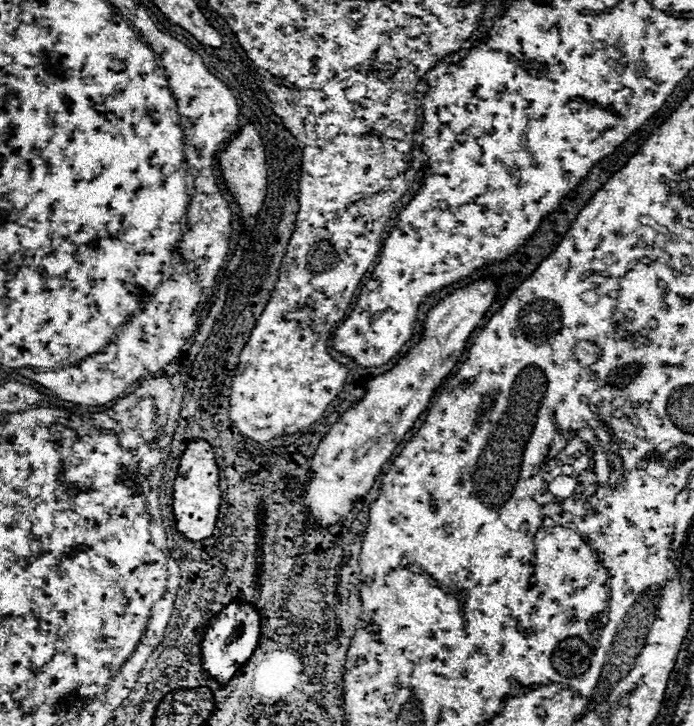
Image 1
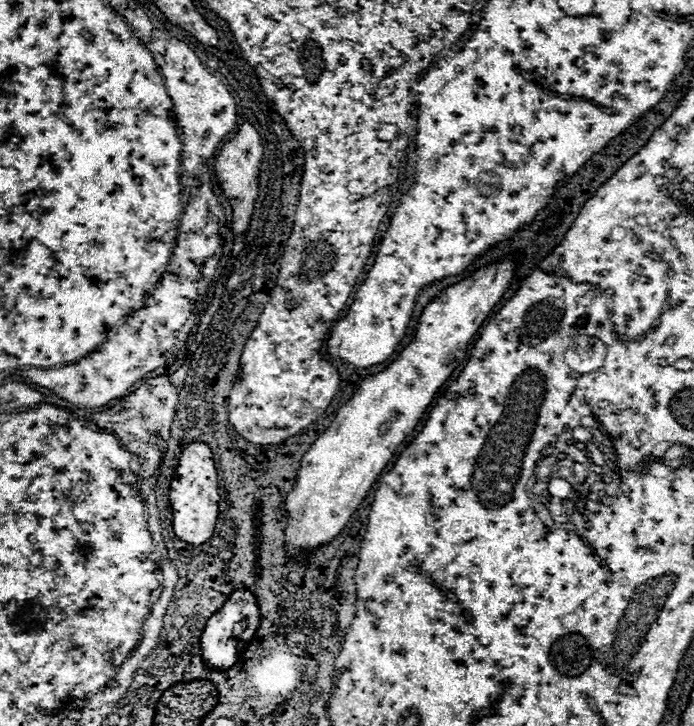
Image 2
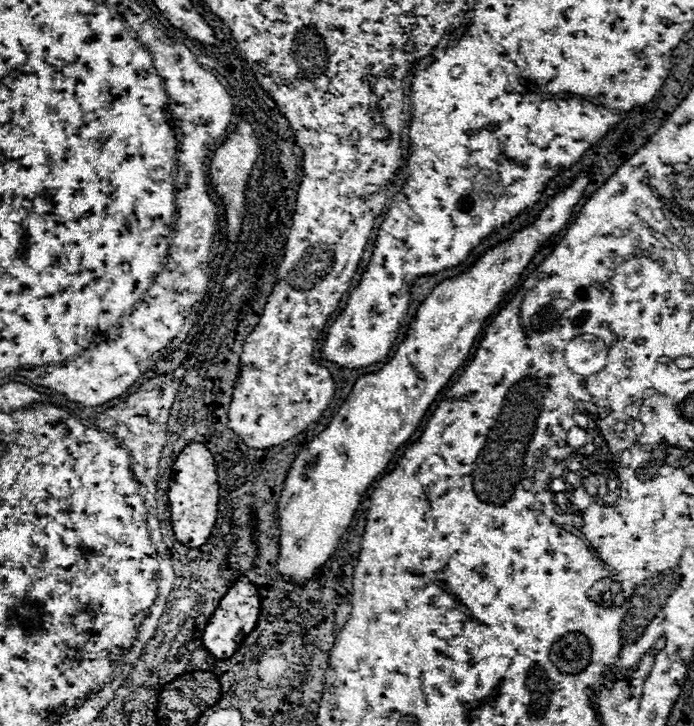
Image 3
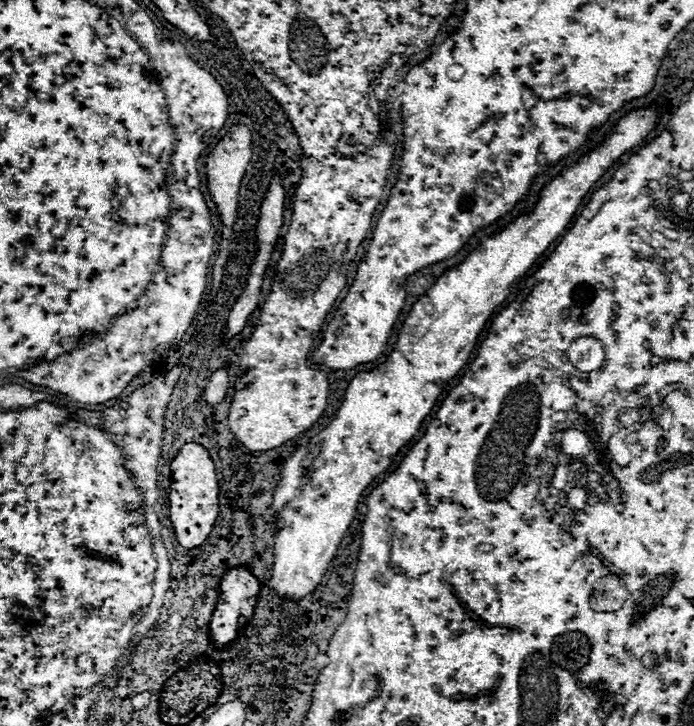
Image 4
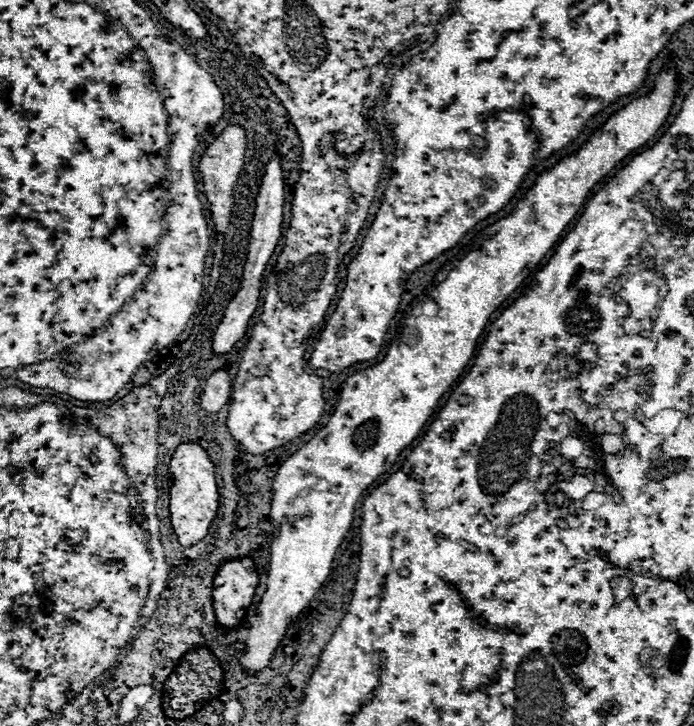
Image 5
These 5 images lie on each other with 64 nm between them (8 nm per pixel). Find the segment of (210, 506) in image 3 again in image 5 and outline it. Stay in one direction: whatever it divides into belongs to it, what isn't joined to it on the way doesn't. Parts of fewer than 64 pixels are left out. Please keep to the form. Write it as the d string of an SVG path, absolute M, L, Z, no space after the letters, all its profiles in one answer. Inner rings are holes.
M194 442L180 444L170 460L170 520L182 546L192 546L208 534L218 510L218 486L214 484L214 464L206 450Z

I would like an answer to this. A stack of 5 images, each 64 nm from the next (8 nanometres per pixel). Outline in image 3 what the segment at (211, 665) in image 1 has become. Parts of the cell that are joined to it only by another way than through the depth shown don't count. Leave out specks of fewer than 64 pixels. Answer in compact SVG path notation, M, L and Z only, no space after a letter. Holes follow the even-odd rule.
M238 576L236 582L222 596L218 610L214 610L214 614L208 620L208 626L202 634L202 642L206 650L212 650L212 654L218 658L230 658L244 640L244 636L252 632L252 628L256 626L258 614L260 614L260 598L256 586L246 576Z

